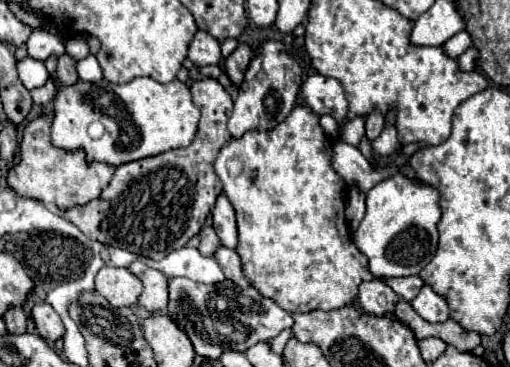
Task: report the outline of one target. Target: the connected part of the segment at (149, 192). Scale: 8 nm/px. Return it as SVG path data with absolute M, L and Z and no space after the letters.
M200 78L190 90L192 102L202 114L196 140L190 146L118 166L98 200L62 212L62 216L76 224L88 238L144 258L162 260L170 252L186 246L186 242L200 232L222 192L212 164L218 150L230 140L228 120L232 116L232 98L214 78Z

